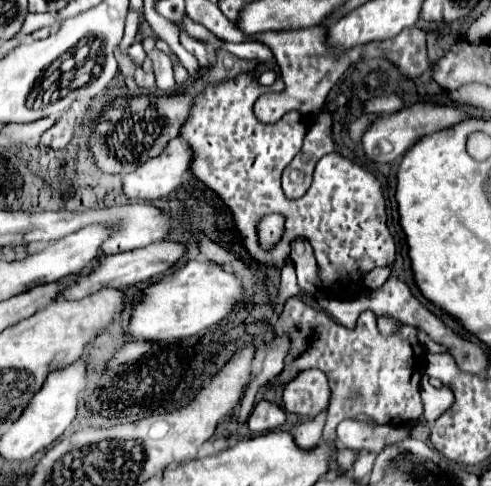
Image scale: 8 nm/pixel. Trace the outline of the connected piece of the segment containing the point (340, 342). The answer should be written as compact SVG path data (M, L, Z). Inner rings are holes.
M292 297L286 301L278 321L272 327L272 337L290 337L290 351L284 359L284 369L274 379L268 381L268 387L284 385L296 377L298 371L304 369L322 369L328 377L332 389L327 420L322 433L324 442L336 441L336 427L340 421L348 417L356 417L358 413L368 415L377 424L400 425L420 419L422 401L420 401L420 379L426 365L426 353L416 347L416 327L402 325L400 335L382 337L376 327L376 315L372 311L364 311L358 317L354 329L346 329L336 323L324 311L312 309L300 297Z

